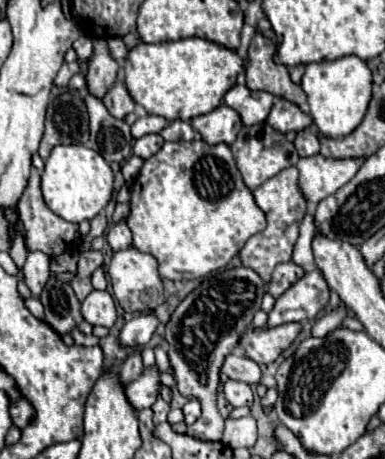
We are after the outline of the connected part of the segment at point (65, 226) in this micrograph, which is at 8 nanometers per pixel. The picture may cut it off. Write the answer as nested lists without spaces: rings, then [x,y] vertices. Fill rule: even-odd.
[[[32,167],[32,171],[30,171],[28,185],[26,185],[22,197],[18,199],[18,205],[16,207],[18,207],[20,219],[22,219],[24,227],[26,227],[26,247],[28,247],[28,251],[44,251],[46,255],[56,257],[62,251],[76,247],[76,243],[78,243],[78,227],[76,227],[76,223],[64,221],[62,217],[54,215],[46,207],[44,197],[42,197],[42,191],[40,191],[40,171],[36,167]]]

